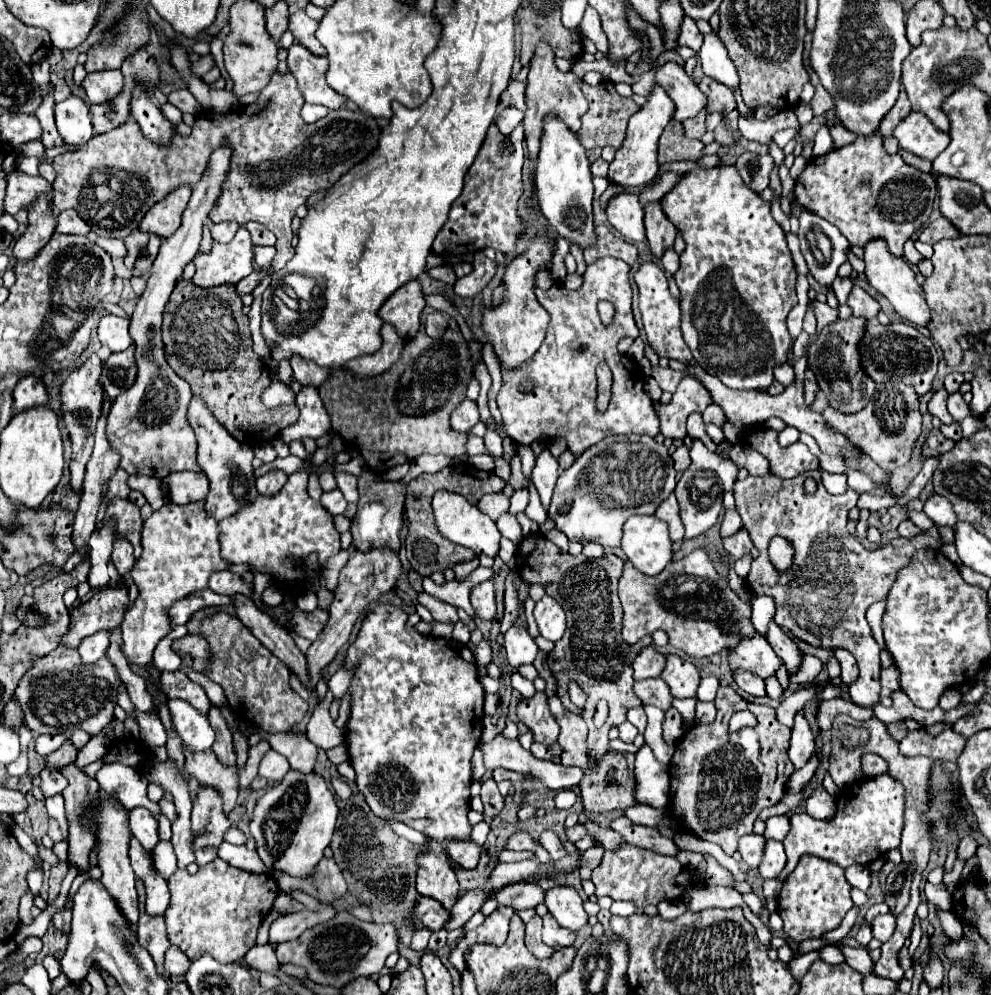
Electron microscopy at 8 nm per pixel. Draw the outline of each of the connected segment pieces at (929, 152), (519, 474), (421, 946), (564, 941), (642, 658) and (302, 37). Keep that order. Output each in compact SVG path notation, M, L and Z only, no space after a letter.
M911 112L903 124L895 128L893 136L903 150L931 162L949 146L949 134L937 130L921 112Z
M515 456L513 460L511 460L511 468L513 468L513 472L511 472L511 480L509 480L509 484L515 488L515 490L519 490L519 488L529 488L529 478L523 474L523 470L521 470L521 460L519 460L519 456Z
M421 928L413 932L411 948L418 952L426 950L432 931L428 928Z
M551 914L543 916L543 942L549 946L573 946L575 932L561 928Z
M647 646L633 660L633 670L635 670L633 676L635 676L635 680L655 678L663 672L663 664L665 664L665 656L661 652L657 652L653 646Z
M299 10L297 14L291 14L289 16L289 32L293 34L295 42L299 42L301 46L305 46L315 56L325 56L325 48L315 38L317 26L319 26L319 22L311 20L305 14L305 10Z

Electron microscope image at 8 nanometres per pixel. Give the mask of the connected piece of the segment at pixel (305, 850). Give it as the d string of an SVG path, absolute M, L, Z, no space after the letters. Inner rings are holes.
M291 768L281 784L273 784L257 800L249 828L257 844L257 854L265 866L289 872L291 876L309 876L315 864L323 858L323 850L331 844L337 816L339 806L327 780L315 772L303 774ZM289 810L293 812L291 820ZM289 826L295 826L295 830L289 830Z

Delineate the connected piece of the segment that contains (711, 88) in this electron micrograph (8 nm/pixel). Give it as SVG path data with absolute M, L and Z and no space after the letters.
M705 76L699 84L699 88L707 94L709 98L709 110L707 112L715 112L715 110L725 110L725 118L731 130L737 130L737 104L735 98L731 94L731 90L719 82L715 82L713 78Z

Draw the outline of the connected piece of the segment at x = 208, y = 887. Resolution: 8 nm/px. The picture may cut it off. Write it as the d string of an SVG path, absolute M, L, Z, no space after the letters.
M215 862L201 866L197 874L177 870L167 882L171 902L165 912L165 924L171 944L179 946L189 960L209 954L223 964L239 962L247 950L255 946L257 928L279 894L279 886L273 876L229 866L215 868Z

